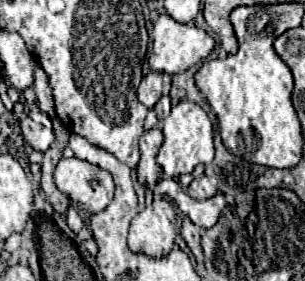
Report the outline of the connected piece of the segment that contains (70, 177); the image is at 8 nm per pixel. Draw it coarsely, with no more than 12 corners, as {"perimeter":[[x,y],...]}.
{"perimeter":[[82,159],[56,165],[56,187],[88,213],[114,199],[112,175]]}

